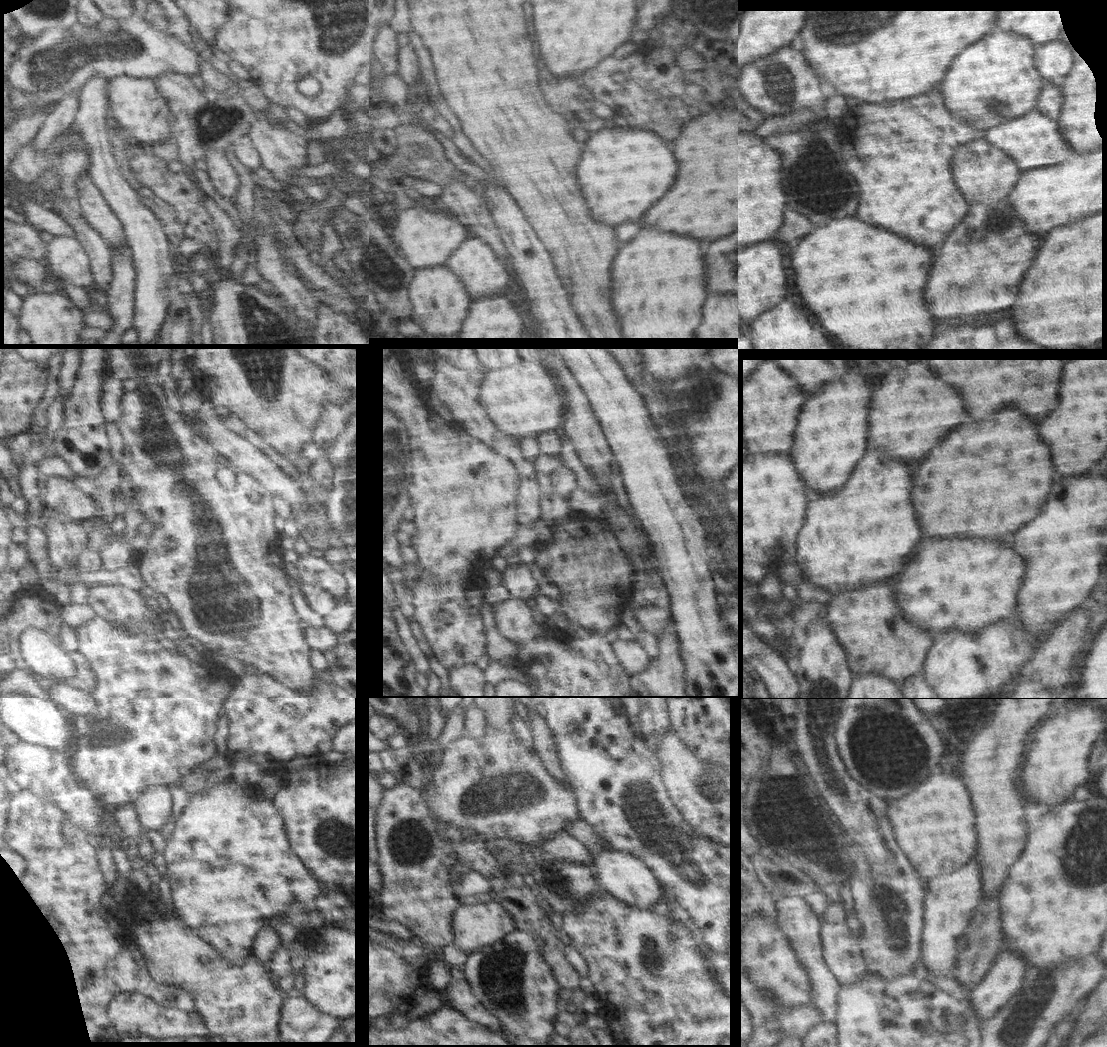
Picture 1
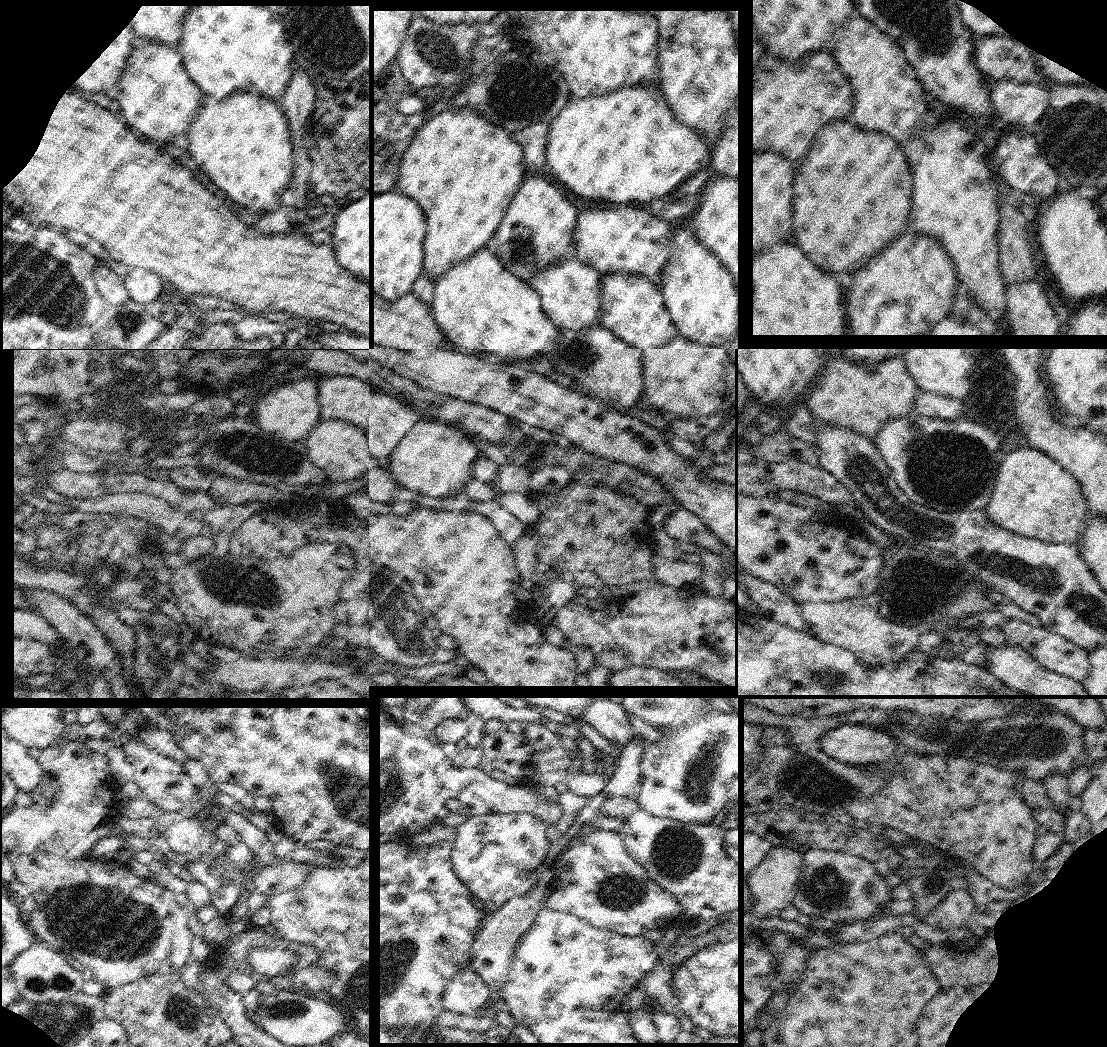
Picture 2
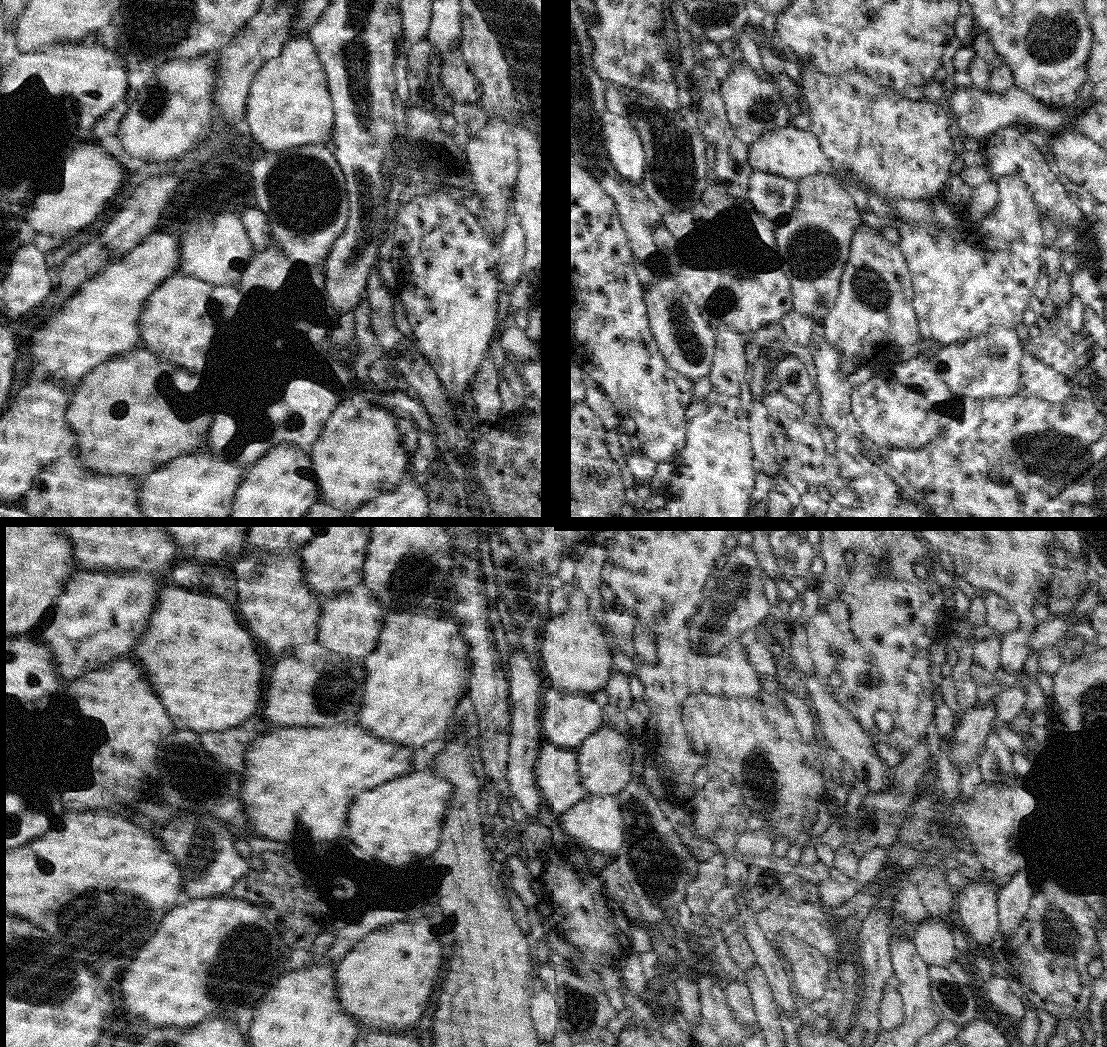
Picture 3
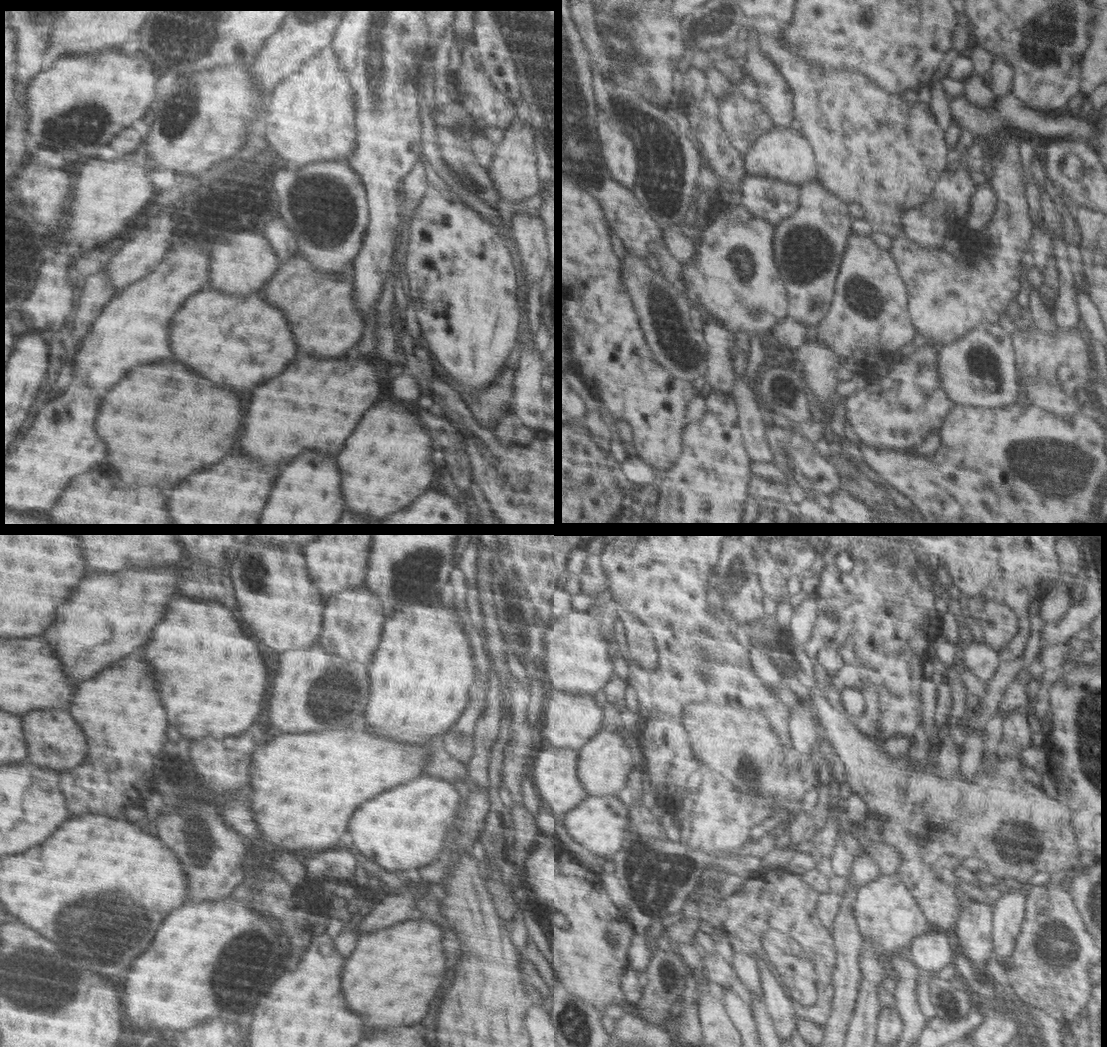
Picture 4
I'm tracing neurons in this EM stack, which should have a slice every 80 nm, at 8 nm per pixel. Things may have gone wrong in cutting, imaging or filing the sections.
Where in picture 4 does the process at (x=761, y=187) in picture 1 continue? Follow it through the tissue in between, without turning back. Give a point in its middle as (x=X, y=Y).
(x=305, y=788)

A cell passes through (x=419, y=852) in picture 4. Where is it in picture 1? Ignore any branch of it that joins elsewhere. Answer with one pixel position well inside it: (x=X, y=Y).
(x=621, y=171)

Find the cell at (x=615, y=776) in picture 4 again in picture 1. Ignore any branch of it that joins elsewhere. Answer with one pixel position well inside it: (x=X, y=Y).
(x=436, y=302)

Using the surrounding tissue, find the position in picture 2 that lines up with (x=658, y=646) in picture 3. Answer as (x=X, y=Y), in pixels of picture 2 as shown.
(x=398, y=546)

